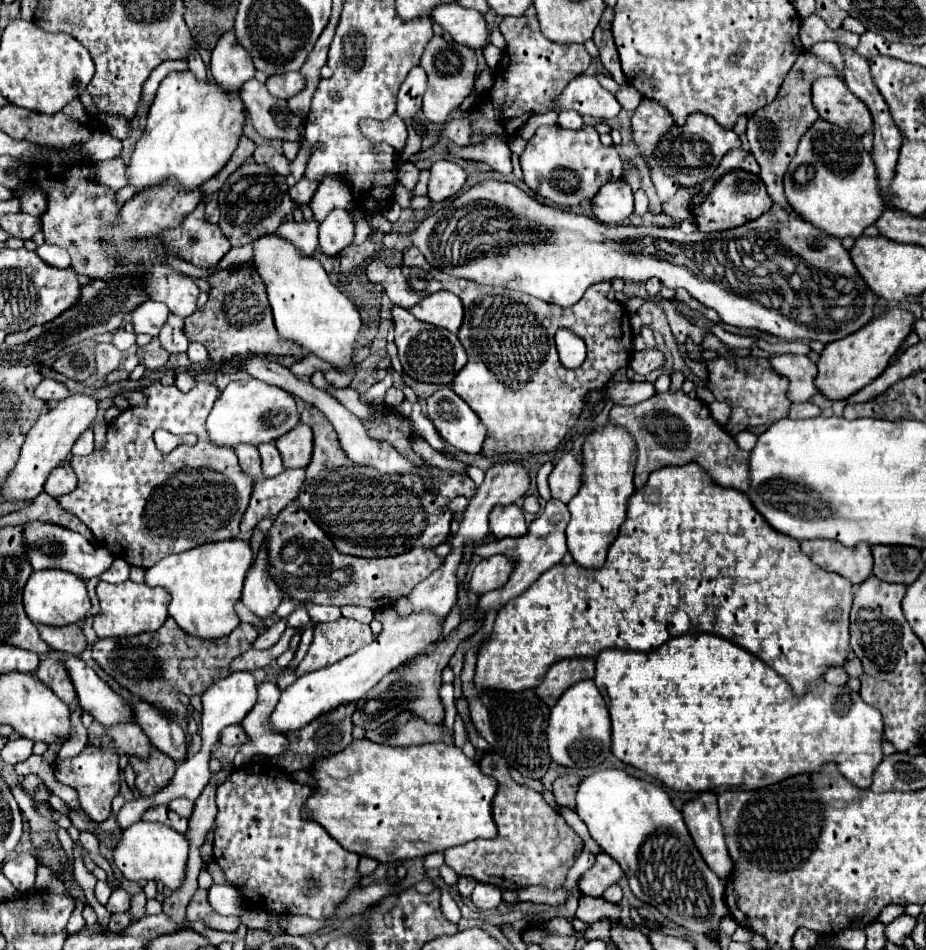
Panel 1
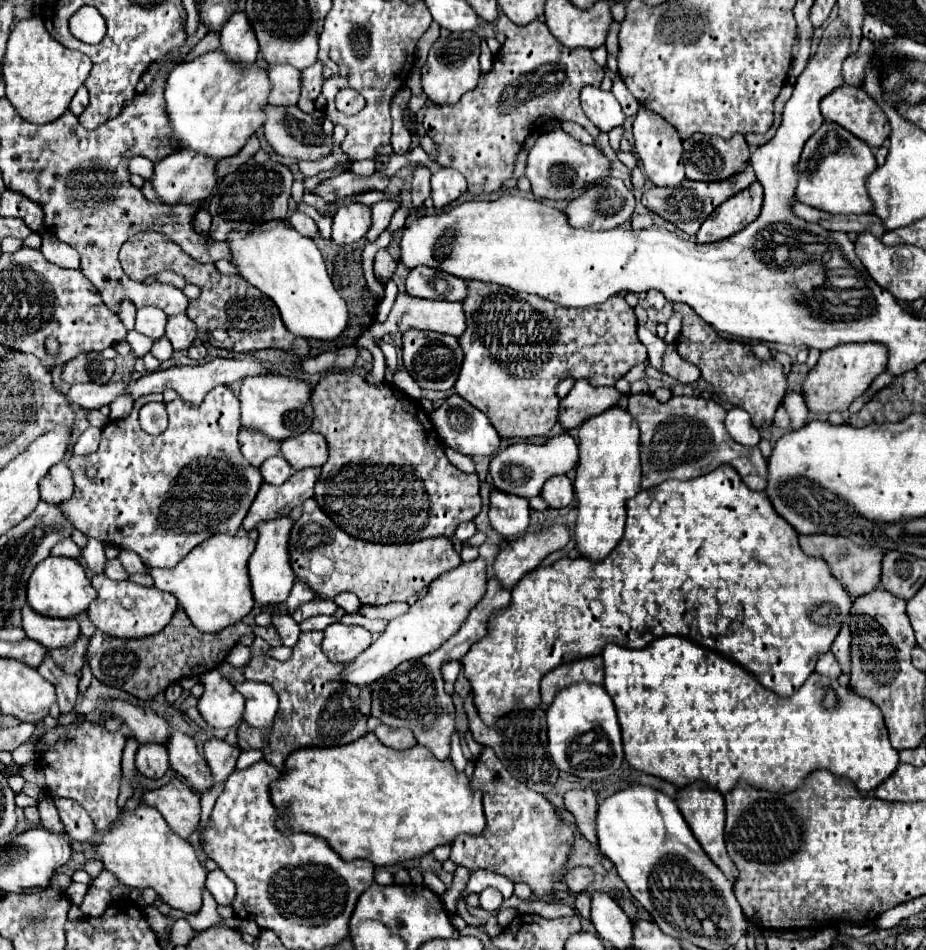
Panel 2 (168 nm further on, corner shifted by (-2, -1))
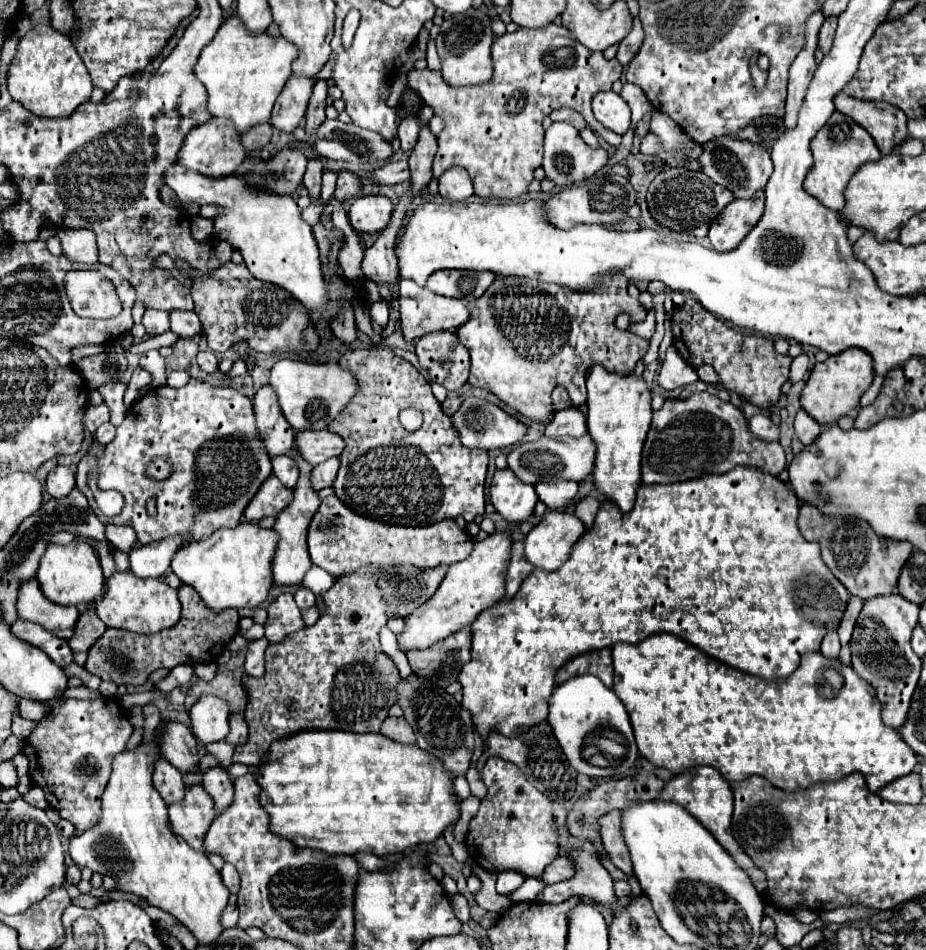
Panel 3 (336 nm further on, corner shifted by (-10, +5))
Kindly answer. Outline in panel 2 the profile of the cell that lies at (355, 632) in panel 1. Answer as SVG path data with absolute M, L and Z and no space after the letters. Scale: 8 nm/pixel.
M335 622L325 628L323 652L333 662L351 662L367 646L371 646L371 632L361 626L345 626L341 622Z

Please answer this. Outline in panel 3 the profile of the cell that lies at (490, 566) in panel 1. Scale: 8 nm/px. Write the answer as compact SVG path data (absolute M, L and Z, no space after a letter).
M547 512L525 536L525 560L543 570L557 570L579 540L585 526L575 514Z

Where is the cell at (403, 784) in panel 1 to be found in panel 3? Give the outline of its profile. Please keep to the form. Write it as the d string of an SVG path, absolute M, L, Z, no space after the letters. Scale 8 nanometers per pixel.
M307 730L277 740L267 760L259 764L257 784L261 786L259 802L271 818L271 832L281 834L295 846L327 854L399 854L415 844L435 842L461 816L461 798L453 788L453 774L443 768L439 758L419 746L399 744L383 734Z

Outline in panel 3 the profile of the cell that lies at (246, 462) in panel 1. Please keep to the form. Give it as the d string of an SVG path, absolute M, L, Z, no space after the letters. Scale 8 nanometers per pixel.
M269 386L257 390L253 398L253 410L257 434L263 440L267 454L271 458L279 454L289 454L289 450L293 448L293 430L289 422L283 418L277 398Z

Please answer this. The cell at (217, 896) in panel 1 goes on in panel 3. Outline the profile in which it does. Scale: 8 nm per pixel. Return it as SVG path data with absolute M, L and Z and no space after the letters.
M225 864L221 868L221 878L223 878L223 884L227 886L227 890L235 896L239 892L239 872L235 870L235 866Z

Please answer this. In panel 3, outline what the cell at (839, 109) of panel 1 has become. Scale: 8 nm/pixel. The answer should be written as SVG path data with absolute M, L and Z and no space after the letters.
M839 92L835 96L835 108L863 126L877 142L881 154L889 154L907 138L907 116L891 104L883 104L881 108L873 100L857 100Z

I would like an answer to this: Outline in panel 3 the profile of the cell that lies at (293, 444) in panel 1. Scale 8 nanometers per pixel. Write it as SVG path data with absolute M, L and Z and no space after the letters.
M303 430L295 434L295 448L301 458L305 458L311 466L317 466L331 456L339 456L345 442L329 430Z

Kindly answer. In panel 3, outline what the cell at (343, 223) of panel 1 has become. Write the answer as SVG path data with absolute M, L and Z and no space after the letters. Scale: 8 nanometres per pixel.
M361 196L349 208L349 222L355 232L381 232L393 212L393 202L387 196Z

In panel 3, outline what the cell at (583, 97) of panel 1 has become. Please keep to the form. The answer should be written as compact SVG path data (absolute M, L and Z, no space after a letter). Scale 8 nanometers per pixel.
M613 90L595 94L593 114L605 128L609 128L617 134L625 134L631 124L631 110L629 110L627 102Z

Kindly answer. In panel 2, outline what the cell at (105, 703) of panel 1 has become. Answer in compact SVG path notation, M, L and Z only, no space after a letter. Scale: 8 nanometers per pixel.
M109 700L105 702L103 710L123 718L125 726L131 730L131 734L137 738L139 744L151 744L151 742L167 744L171 736L169 722L151 708L147 714L147 710L141 706L131 706L129 702L121 702L121 700Z

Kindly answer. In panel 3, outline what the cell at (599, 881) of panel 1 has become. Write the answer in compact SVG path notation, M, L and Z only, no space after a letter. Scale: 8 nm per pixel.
M557 856L549 866L547 870L543 872L543 882L545 884L551 884L551 882L563 882L563 880L569 880L571 876L575 874L575 862L573 858L569 856Z

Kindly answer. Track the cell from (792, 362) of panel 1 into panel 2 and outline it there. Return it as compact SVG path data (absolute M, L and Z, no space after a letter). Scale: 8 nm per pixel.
M801 391L787 392L783 398L783 406L789 414L789 420L791 420L791 430L799 430L807 424L809 420L809 410L807 410L807 404L803 400L803 394Z

